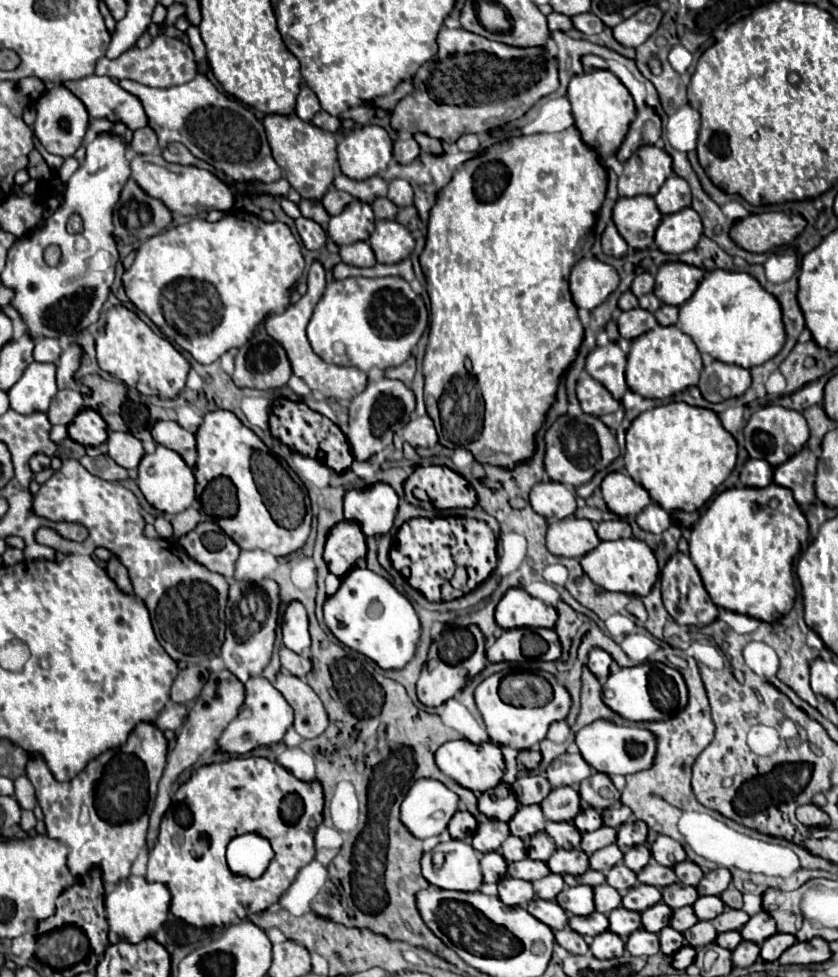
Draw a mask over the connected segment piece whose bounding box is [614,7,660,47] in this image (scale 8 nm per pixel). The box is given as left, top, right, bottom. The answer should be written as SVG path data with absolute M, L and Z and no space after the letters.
M650 7L640 9L638 13L634 13L632 17L624 19L620 25L614 27L614 37L616 41L620 41L626 47L638 47L642 45L660 25L660 21L648 21L648 13Z

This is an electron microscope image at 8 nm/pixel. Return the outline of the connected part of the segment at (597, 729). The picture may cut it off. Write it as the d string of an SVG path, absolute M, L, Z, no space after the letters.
M594 721L576 733L576 745L590 767L606 775L632 775L646 771L656 759L656 735L648 729L616 725L612 721Z

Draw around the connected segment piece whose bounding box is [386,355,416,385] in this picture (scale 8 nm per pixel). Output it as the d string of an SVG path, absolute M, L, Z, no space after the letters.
M410 355L402 365L388 369L386 377L388 379L398 379L398 381L404 381L406 385L410 385L412 379L414 379L414 373L416 373L416 359L414 359L414 355Z

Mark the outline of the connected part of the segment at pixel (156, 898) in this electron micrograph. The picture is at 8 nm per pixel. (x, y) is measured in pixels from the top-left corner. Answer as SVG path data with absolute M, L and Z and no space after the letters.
M130 875L128 879L120 881L116 889L106 897L104 907L110 929L130 943L140 943L148 937L154 937L164 925L170 909L170 891L162 883L148 883L144 877Z

